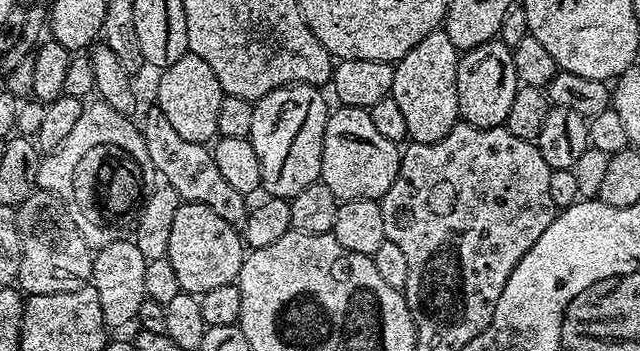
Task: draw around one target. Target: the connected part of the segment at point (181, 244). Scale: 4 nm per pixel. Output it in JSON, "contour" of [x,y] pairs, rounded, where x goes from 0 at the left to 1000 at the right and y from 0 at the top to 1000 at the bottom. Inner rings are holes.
{"contour":[[[283,578],[278,610],[272,610],[261,724],[272,781],[278,781],[283,835],[317,838],[364,806],[373,789],[383,726],[383,687],[359,635],[341,621],[341,610],[322,587]]]}

